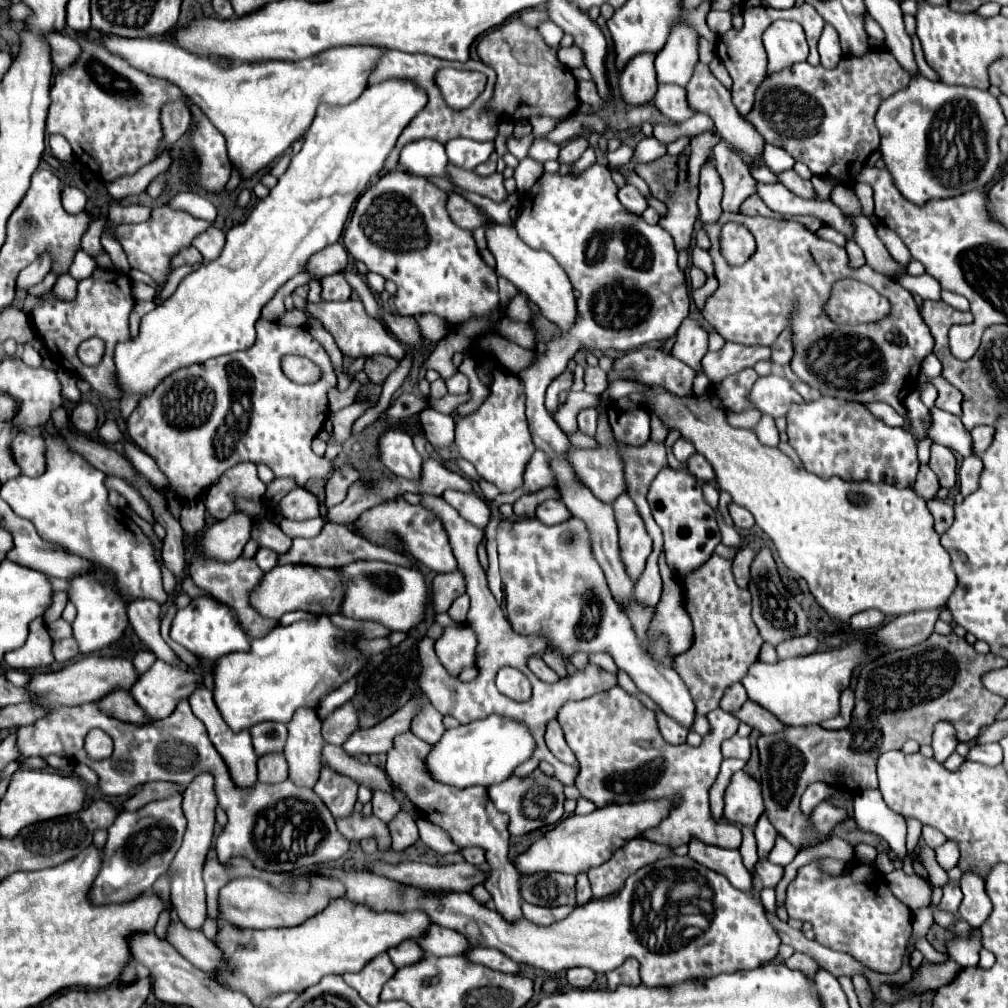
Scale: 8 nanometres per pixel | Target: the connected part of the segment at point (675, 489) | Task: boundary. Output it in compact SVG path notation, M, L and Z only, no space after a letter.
M662 468L648 488L648 504L652 508L652 516L654 516L656 524L664 532L666 562L676 576L684 578L684 574L690 574L696 566L702 566L714 554L714 548L720 544L720 530L718 530L716 520L714 520L714 510L708 506L708 502L702 496L702 484L690 472Z

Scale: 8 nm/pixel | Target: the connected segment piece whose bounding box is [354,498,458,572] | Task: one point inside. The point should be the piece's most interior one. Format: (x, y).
(397, 524)

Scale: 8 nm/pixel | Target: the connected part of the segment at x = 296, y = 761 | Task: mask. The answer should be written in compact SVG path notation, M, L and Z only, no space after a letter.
M298 710L288 722L288 742L284 748L290 778L296 786L314 788L322 768L322 748L324 740L316 710Z

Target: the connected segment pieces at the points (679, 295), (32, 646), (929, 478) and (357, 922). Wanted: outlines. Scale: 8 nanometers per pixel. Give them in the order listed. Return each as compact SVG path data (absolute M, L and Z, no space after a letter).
M594 164L580 176L544 174L520 202L522 214L514 226L520 238L536 248L546 250L562 266L576 294L576 318L568 330L554 336L544 352L534 350L534 362L518 372L524 384L526 418L536 448L542 448L552 458L552 468L560 478L562 502L572 516L582 518L592 530L592 552L600 562L614 600L626 608L634 596L634 580L628 576L620 558L618 530L612 514L612 504L604 504L594 494L572 478L564 454L570 442L560 426L552 420L544 406L548 384L566 370L566 364L578 350L632 350L650 342L664 342L674 336L682 320L688 316L688 286L678 268L678 252L672 236L660 226L650 226L620 204L616 184L610 170Z
M36 618L30 624L30 634L24 646L10 650L4 656L6 664L16 670L32 670L32 668L42 668L50 666L54 662L52 658L52 638L48 636L42 618Z
M920 466L920 472L918 472L918 480L916 484L912 486L912 490L916 492L916 496L920 496L922 500L932 500L938 492L938 478L936 474L928 468L928 466Z
M340 898L312 916L304 926L280 930L242 930L224 926L216 944L232 962L236 962L236 978L220 978L224 986L242 990L256 1004L282 992L302 992L320 982L326 974L344 974L362 970L378 954L396 948L404 940L420 940L430 928L430 916L424 910L408 912L376 912L368 904Z

